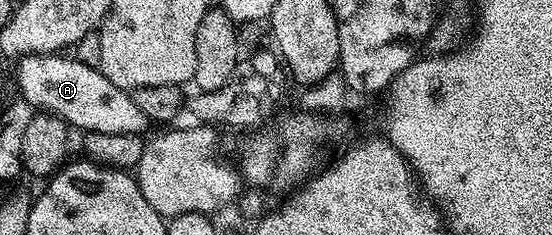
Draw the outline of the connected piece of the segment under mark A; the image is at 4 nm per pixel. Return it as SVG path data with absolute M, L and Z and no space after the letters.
M24 55L17 60L16 83L21 100L29 107L51 114L83 132L145 134L150 122L137 108L129 92L113 85L99 68L84 65L73 57Z

